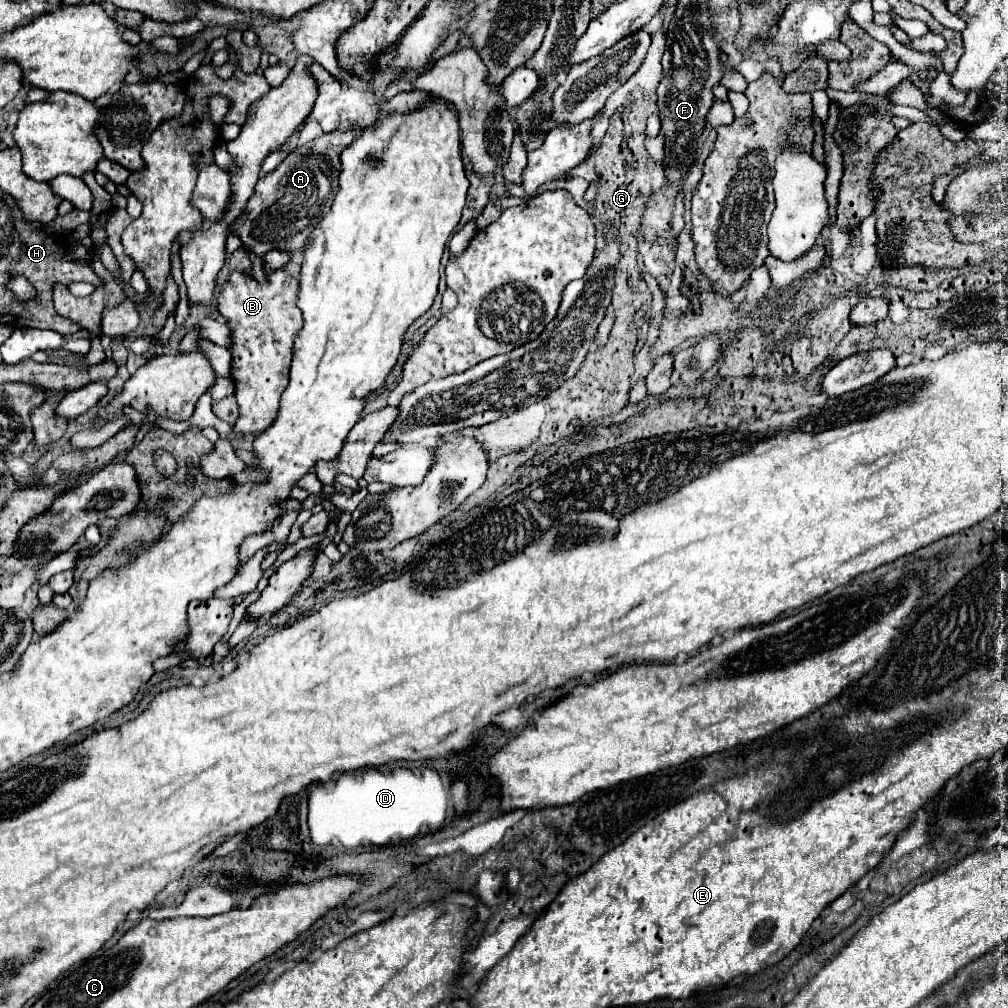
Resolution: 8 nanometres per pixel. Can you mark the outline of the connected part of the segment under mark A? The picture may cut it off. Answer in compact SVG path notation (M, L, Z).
M333 130L295 148L273 172L257 182L255 194L249 198L243 216L231 224L229 236L239 236L243 244L241 248L259 258L271 250L287 250L289 254L295 254L305 248L313 228L325 218L339 192L341 152L353 142L355 134L357 130Z

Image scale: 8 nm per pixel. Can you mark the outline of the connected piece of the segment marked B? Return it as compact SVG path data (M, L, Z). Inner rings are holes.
M233 272L219 288L217 310L231 318L233 332L233 382L239 402L239 420L233 426L235 434L261 434L273 424L279 412L279 400L289 384L289 368L293 356L293 338L303 326L301 310L297 308L299 280L289 274L273 272L265 284L247 278L243 272Z

